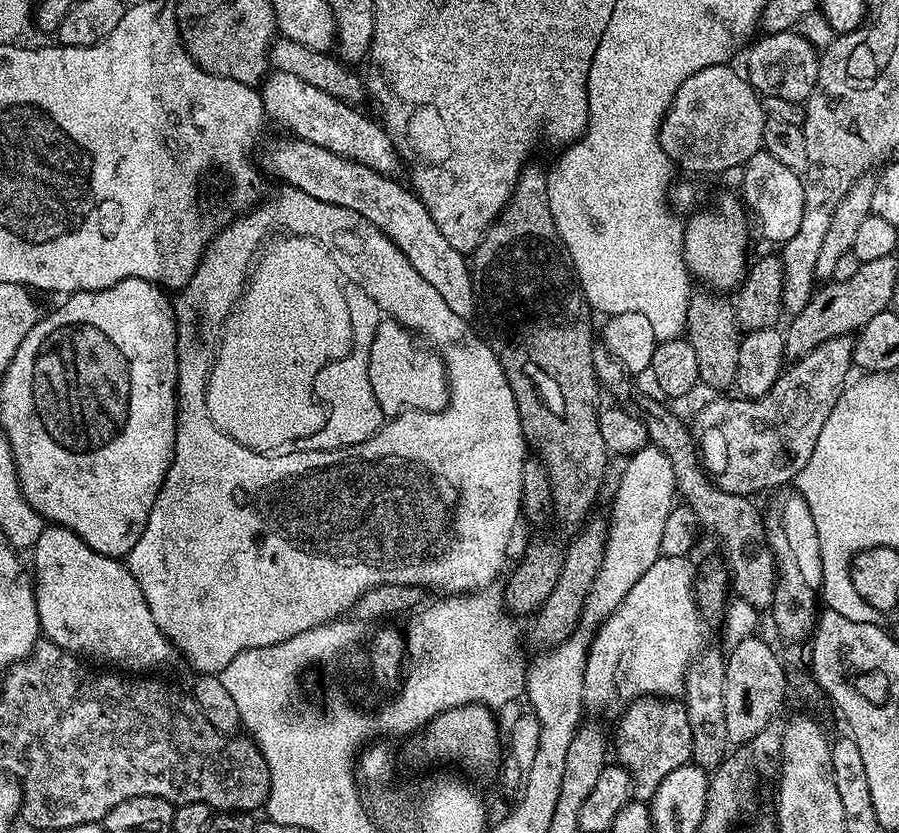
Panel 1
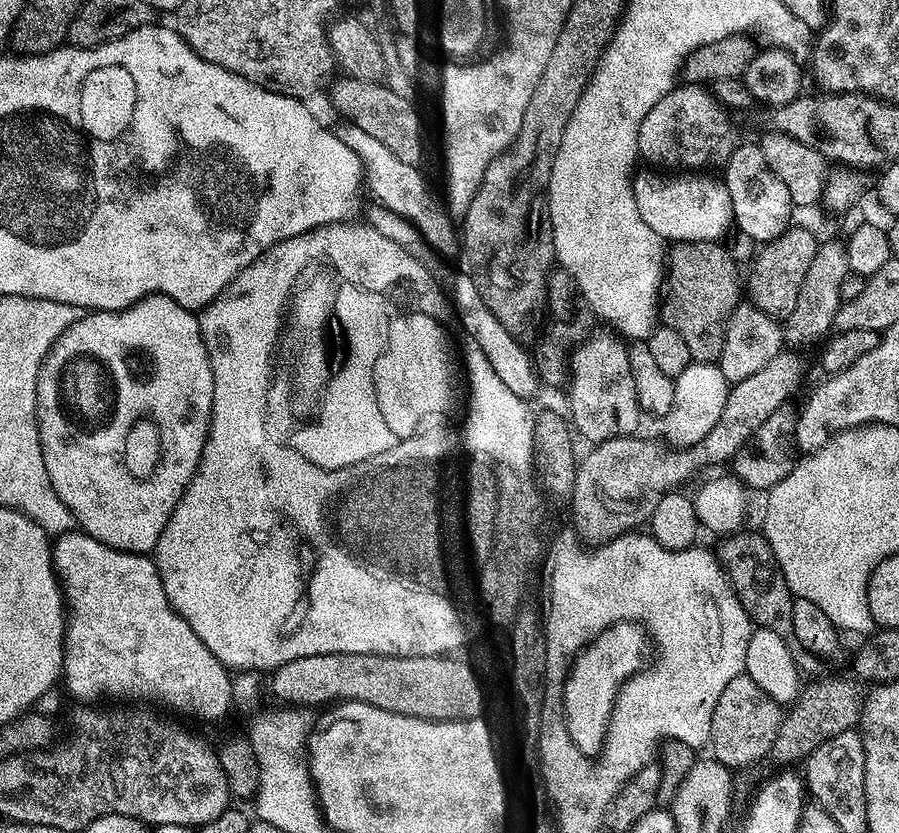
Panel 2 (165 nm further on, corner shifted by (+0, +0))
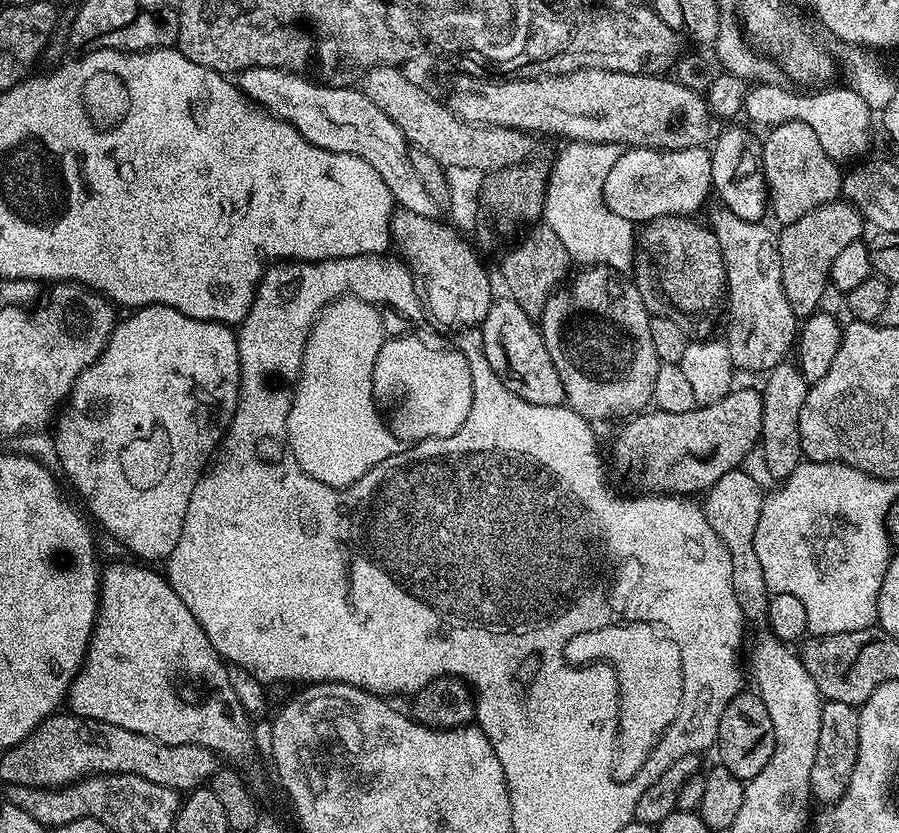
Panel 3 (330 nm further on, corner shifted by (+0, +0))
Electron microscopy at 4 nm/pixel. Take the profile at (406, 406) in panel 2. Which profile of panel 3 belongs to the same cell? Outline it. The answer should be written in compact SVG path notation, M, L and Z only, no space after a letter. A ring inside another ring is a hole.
M398 336L385 339L375 359L372 389L379 397L402 396L402 405L408 405L408 412L399 413L395 419L401 423L401 432L417 433L423 438L448 438L454 436L464 424L473 402L473 379L470 378L470 366L459 349L434 350L414 336Z

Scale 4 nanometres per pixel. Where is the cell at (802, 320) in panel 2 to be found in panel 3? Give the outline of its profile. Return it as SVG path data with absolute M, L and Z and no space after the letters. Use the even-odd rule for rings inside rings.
M792 362L779 364L767 373L765 380L768 381L762 387L762 430L758 448L764 451L764 468L769 478L776 480L772 482L783 482L790 478L790 474L794 474L806 452L802 443L802 417L810 385Z

